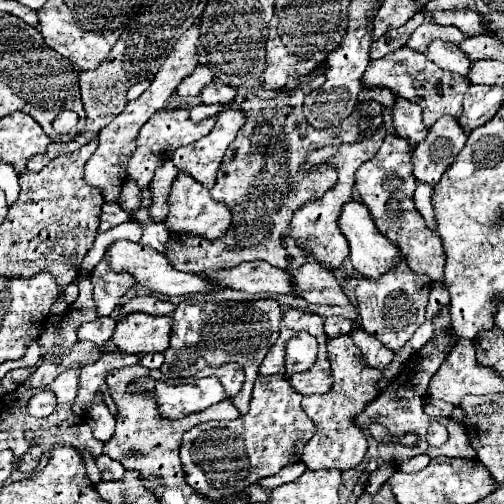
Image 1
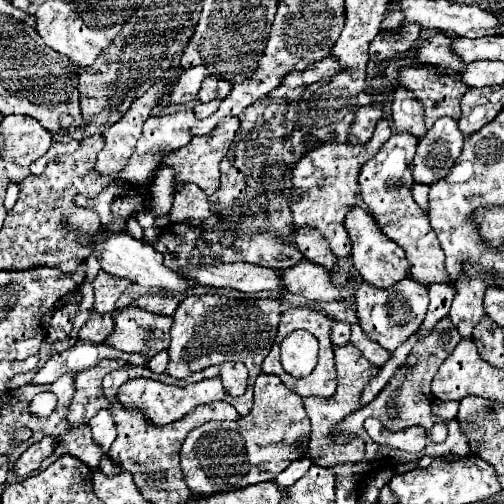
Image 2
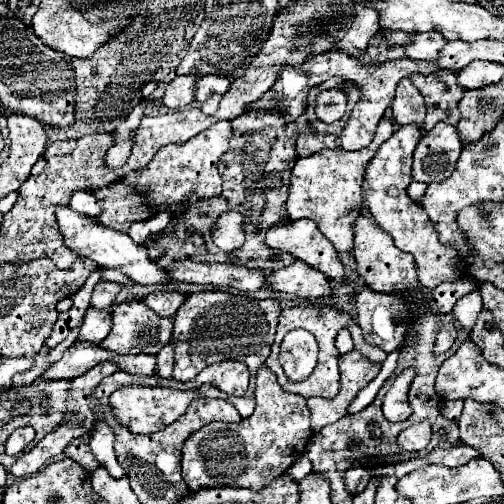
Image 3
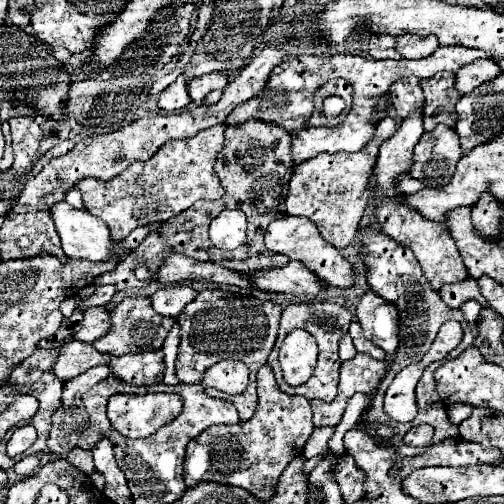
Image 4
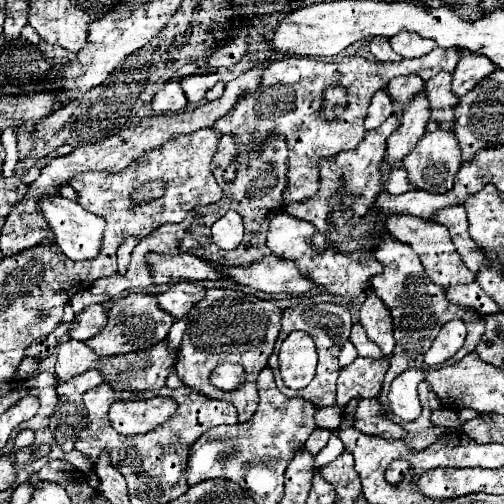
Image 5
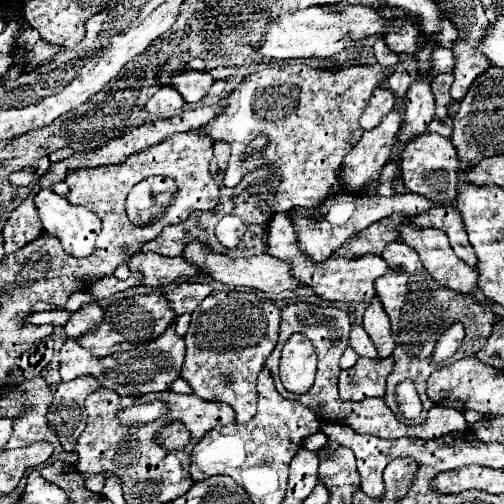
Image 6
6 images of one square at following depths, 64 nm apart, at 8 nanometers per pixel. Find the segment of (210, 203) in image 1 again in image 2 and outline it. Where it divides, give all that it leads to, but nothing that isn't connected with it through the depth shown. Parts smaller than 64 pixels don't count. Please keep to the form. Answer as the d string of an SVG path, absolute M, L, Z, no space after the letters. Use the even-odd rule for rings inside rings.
M180 184L174 194L174 204L168 214L170 222L186 222L194 228L202 228L206 232L214 232L222 226L224 218L210 208L208 196L196 184Z

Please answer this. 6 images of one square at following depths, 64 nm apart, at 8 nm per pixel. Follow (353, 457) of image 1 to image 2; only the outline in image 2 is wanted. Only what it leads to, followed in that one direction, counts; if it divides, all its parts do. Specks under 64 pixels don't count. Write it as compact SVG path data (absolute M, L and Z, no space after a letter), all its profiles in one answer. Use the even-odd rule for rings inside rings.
M344 344L344 346L334 346L334 360L336 360L336 374L338 374L338 388L332 396L328 398L320 398L320 396L310 396L304 398L304 408L306 414L310 418L312 424L312 438L310 438L310 446L308 446L308 458L312 460L312 464L316 466L338 466L338 464L356 464L364 458L364 440L362 438L350 438L344 444L338 444L338 436L332 434L332 430L352 412L356 412L360 408L360 396L362 390L370 384L372 378L376 378L378 368L374 364L370 364L362 352L352 344Z

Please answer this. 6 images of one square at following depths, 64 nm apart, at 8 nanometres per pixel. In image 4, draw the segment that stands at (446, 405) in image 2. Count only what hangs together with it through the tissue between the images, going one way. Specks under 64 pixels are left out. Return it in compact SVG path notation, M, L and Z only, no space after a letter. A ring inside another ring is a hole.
M452 404L448 406L448 420L454 424L460 424L462 420L466 420L470 416L470 406L468 404Z

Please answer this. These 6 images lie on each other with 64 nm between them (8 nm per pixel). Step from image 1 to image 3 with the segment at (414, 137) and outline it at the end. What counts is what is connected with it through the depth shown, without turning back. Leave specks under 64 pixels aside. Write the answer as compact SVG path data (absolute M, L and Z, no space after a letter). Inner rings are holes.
M408 78L400 80L398 88L396 88L396 96L392 100L392 116L396 126L406 126L406 124L414 124L420 130L426 118L426 106L424 106L424 98L420 96L420 92L412 86L412 82Z

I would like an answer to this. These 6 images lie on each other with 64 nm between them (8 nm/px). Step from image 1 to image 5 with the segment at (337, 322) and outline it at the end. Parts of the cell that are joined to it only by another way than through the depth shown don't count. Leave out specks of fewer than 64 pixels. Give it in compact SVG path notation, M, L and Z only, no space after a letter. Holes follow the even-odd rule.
M350 340L342 346L342 350L340 350L340 366L348 366L348 364L352 364L354 360L356 360L356 348L350 344Z

